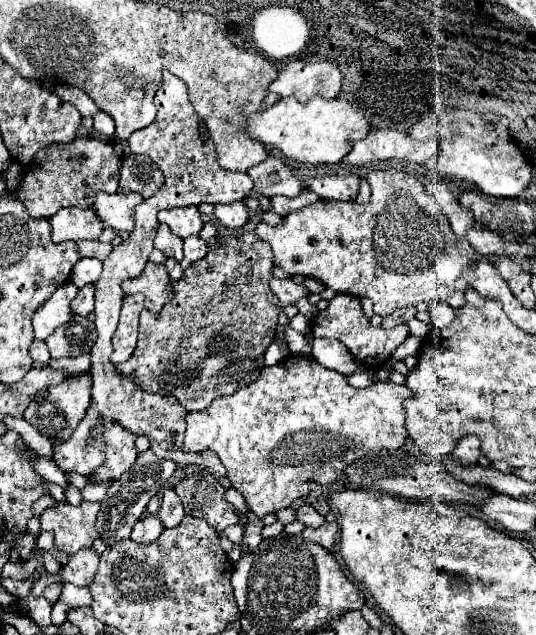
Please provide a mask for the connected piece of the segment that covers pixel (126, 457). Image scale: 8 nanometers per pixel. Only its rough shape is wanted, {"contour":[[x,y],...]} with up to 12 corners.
{"contour":[[99,421],[91,437],[105,463],[87,477],[115,481],[135,463],[137,435],[117,421]]}

